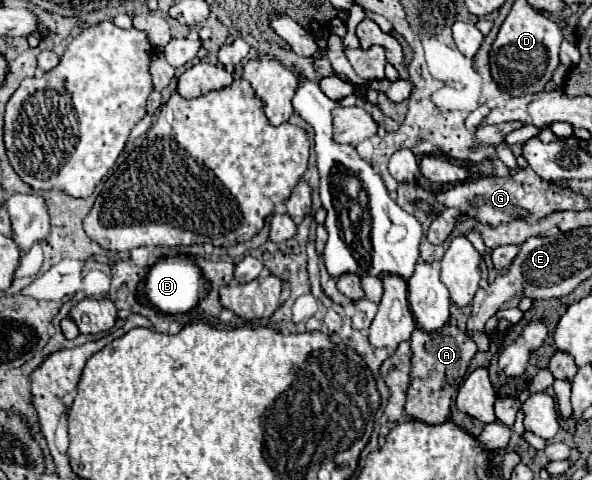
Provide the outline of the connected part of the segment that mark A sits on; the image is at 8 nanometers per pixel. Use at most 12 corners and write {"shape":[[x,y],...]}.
{"shape":[[455,324],[411,334],[405,412],[443,424],[477,344]]}

